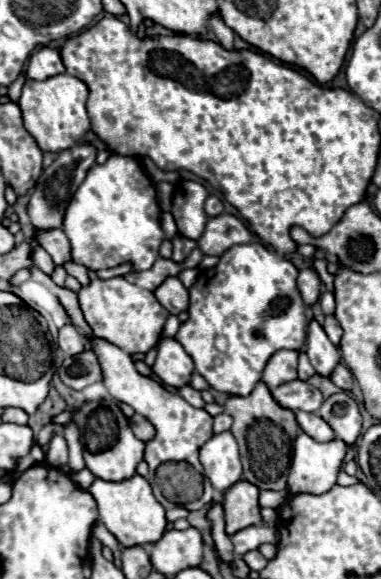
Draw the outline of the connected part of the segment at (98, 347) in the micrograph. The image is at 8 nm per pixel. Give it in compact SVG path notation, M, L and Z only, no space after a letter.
M93 338L89 344L99 356L99 364L103 368L103 384L109 390L109 394L117 402L127 402L137 414L145 416L157 430L155 438L147 442L145 448L145 462L149 464L149 472L155 472L155 468L167 460L185 460L195 470L203 470L199 462L199 448L213 436L213 418L205 410L193 408L177 392L165 390L165 386L161 386L153 378L141 376L131 356L121 348L115 348L113 344L107 344L99 338Z

